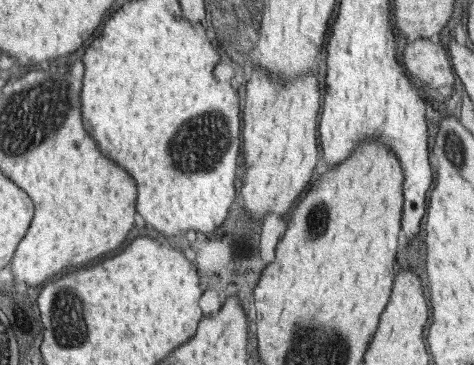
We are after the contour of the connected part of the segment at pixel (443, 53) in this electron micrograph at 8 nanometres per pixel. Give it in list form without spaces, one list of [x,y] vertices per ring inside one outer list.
[[[430,38],[415,39],[414,41],[409,41],[403,51],[403,65],[407,67],[407,73],[419,78],[428,87],[437,88],[441,91],[447,91],[445,84],[453,84],[453,80],[455,80],[451,63],[449,62],[449,56],[447,56],[447,50],[445,50],[445,46],[440,40]]]

